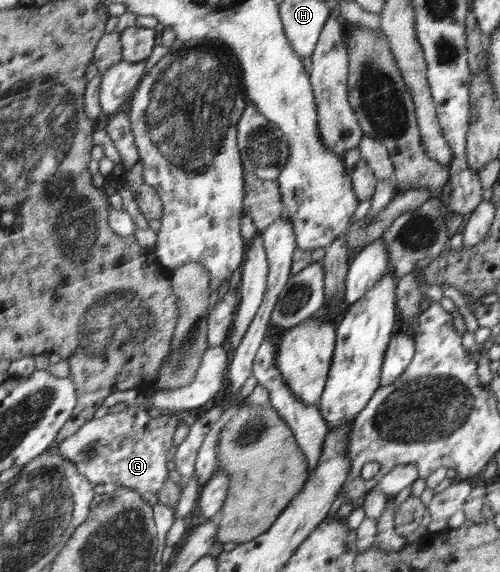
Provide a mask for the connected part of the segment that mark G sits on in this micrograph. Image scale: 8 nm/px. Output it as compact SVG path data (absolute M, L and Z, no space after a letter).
M127 406L121 412L107 413L101 418L91 418L77 432L58 444L59 454L69 458L79 473L90 482L103 485L120 484L141 491L143 499L154 505L166 484L167 450L174 446L174 434L179 425L175 415L150 416L139 407Z

